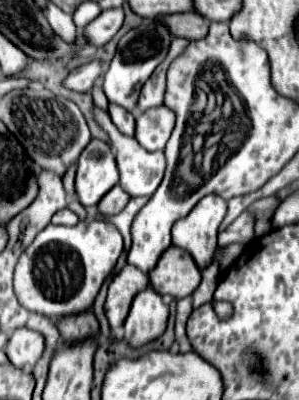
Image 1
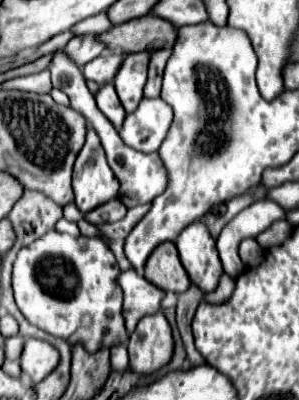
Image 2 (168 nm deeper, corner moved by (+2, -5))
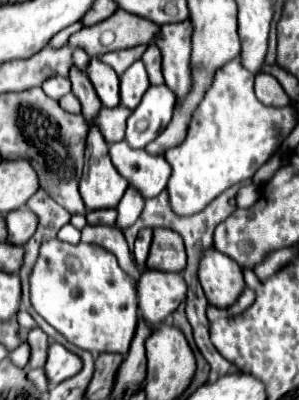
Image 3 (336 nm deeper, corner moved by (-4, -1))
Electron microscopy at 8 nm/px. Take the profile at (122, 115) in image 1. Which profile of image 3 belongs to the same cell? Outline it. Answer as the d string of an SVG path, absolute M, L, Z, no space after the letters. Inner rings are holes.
M93 58L87 68L87 76L93 82L103 106L107 106L107 108L119 106L119 102L121 102L119 76L111 68L107 68L107 64L99 64L99 58Z

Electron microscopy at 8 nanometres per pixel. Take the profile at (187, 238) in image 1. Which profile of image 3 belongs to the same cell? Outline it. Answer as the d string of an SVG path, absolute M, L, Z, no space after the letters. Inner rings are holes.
M207 248L203 252L199 260L199 282L209 304L217 308L231 306L245 288L239 264L217 248Z

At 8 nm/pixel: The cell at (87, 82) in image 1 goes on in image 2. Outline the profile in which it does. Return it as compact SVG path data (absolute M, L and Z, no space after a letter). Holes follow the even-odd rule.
M101 54L83 66L83 76L87 80L95 80L97 84L107 84L121 68L121 62L123 54Z

